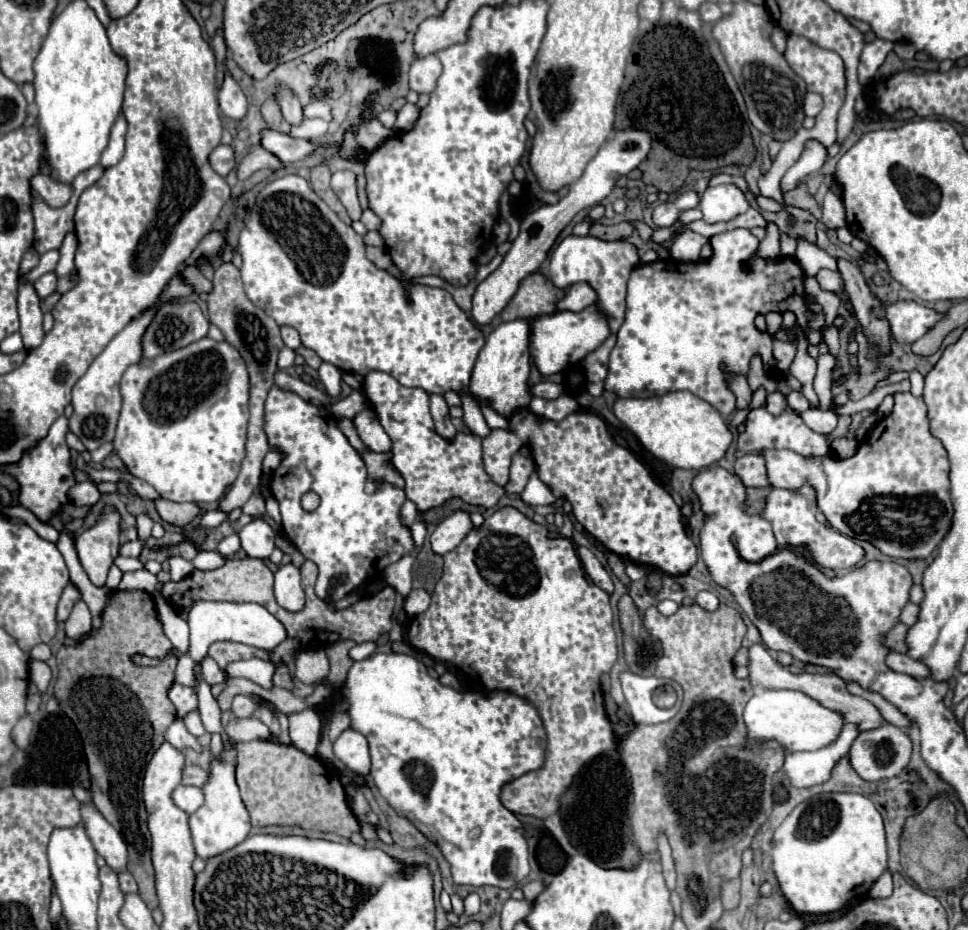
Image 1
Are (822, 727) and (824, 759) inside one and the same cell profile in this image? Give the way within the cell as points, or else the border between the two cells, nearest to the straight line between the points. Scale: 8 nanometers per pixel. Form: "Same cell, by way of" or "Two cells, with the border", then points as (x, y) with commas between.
Two cells, with the border (785, 752), (812, 752), (823, 749), (825, 746), (832, 745), (832, 743), (836, 741), (836, 739), (840, 736), (841, 730), (844, 728), (845, 723)

